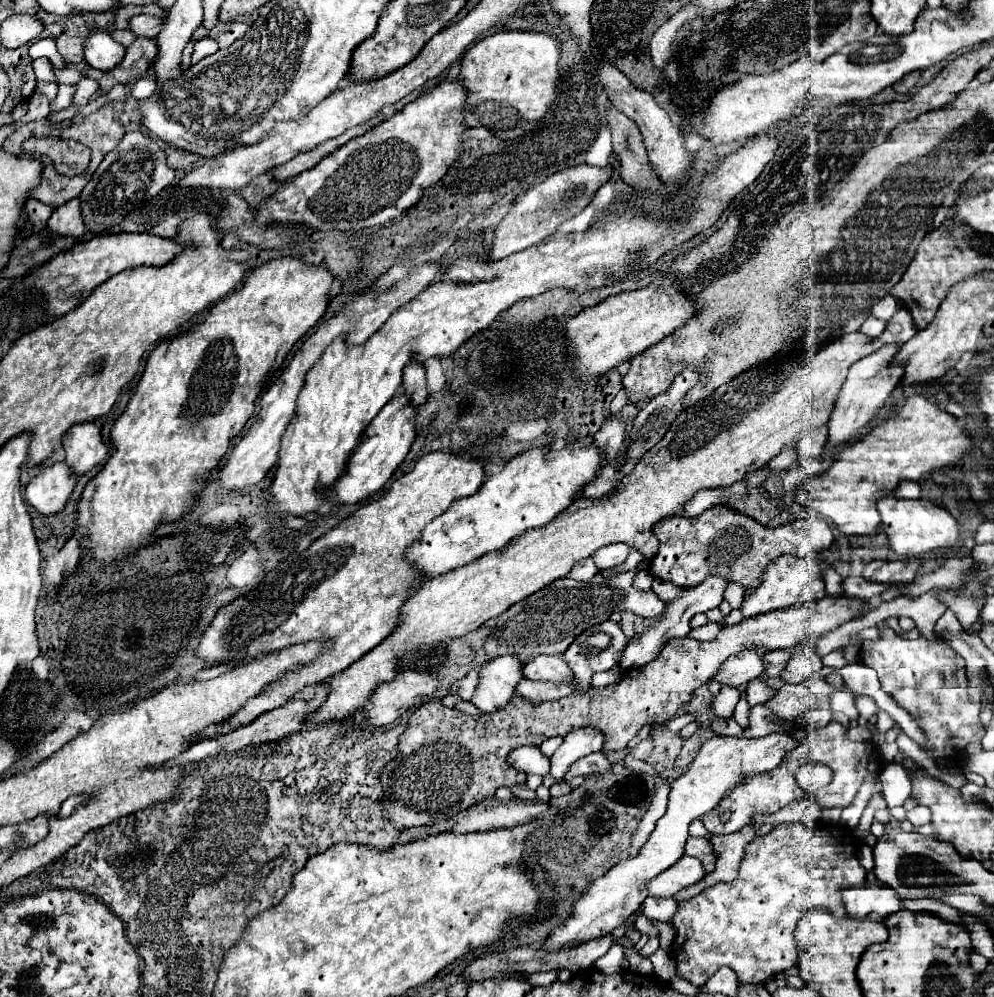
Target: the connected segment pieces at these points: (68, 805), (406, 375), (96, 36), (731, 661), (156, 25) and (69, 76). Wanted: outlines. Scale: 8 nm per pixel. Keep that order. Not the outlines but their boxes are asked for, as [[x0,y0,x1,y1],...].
[[57,797,89,817],[403,363,427,407],[85,31,125,71],[713,649,763,687],[129,11,167,37],[55,67,83,85]]

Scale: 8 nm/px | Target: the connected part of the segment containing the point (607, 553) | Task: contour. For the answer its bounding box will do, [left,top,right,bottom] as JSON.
[593,543,629,571]

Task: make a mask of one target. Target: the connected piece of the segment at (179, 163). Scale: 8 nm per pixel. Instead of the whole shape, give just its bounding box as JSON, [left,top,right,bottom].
[165,145,199,169]

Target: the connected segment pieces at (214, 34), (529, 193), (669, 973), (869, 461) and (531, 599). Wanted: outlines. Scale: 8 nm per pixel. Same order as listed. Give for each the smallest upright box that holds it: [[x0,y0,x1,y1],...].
[[191,9,259,49],[489,165,613,259],[649,947,675,981],[795,395,971,535],[485,568,665,663]]

